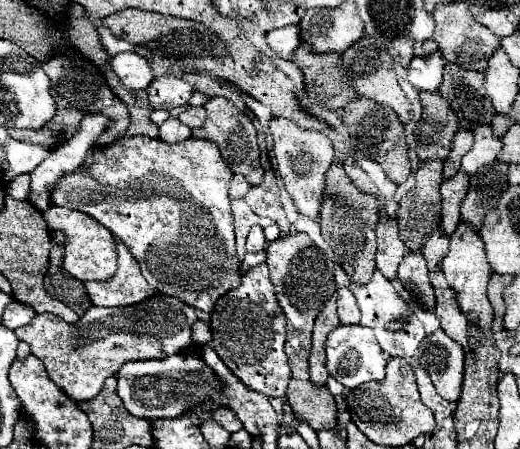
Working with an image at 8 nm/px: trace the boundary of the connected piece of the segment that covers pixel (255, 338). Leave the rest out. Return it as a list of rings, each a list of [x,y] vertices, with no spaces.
[[[265,263],[247,269],[241,275],[241,285],[219,297],[211,311],[209,325],[213,331],[211,347],[249,389],[269,397],[285,395],[291,377],[287,355],[283,351],[285,315],[273,293],[273,285],[269,281],[269,271]]]

